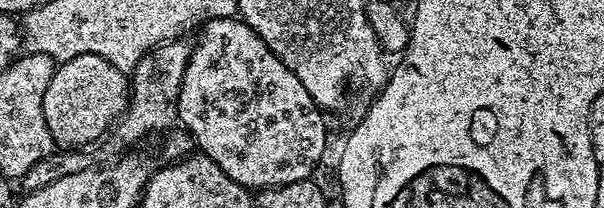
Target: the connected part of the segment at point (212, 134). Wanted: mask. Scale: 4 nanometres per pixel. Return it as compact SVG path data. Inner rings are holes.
M239 17L209 18L201 26L204 27L200 30L200 39L192 46L192 55L186 64L186 76L182 76L182 92L178 96L178 104L176 105L179 125L187 131L198 150L200 146L199 153L205 158L214 160L214 164L218 164L218 168L222 168L222 172L226 172L226 176L230 176L230 180L256 192L266 190L270 186L285 186L312 178L315 175L316 165L319 164L320 157L323 156L324 149L328 146L328 130L324 127L325 115L319 106L312 103L306 88L302 88L302 82L273 56L268 45Z

